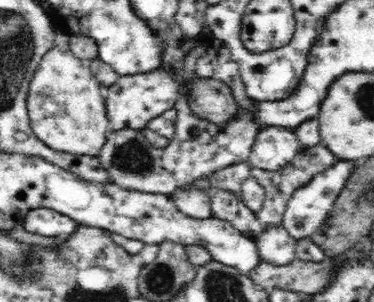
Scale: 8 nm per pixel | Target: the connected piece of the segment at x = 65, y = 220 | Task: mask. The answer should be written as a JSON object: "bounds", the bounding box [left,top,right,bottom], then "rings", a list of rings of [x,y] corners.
{"bounds":[21,208,78,237],"rings":[[[47,208],[31,210],[21,225],[22,230],[40,237],[62,237],[71,235],[78,223],[63,214],[55,213]]]}

